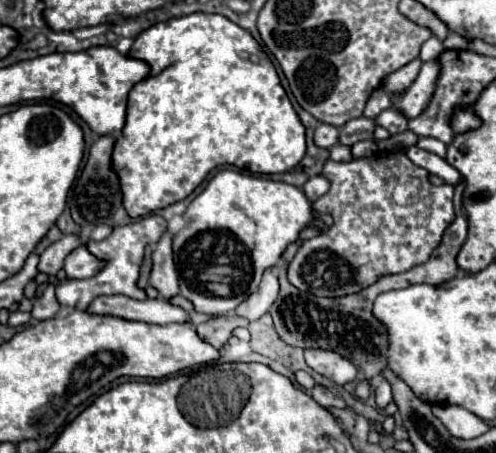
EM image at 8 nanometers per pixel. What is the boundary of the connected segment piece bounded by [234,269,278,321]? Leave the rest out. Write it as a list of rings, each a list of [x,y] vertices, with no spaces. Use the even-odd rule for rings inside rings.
[[[268,269],[262,277],[258,291],[252,293],[246,301],[242,301],[234,313],[248,321],[256,321],[264,313],[268,313],[268,309],[272,307],[276,297],[278,297],[278,277],[276,277],[274,269]]]

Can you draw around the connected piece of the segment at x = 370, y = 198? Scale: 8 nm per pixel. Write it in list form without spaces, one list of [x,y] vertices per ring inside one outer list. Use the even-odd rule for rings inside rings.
[[[402,151],[376,153],[362,159],[352,159],[348,163],[336,163],[328,159],[324,163],[322,175],[330,181],[330,191],[322,195],[318,201],[314,201],[312,207],[318,213],[330,213],[334,217],[334,225],[324,235],[304,241],[298,247],[294,259],[290,261],[288,281],[300,291],[310,291],[312,295],[318,297],[344,297],[350,293],[358,293],[360,289],[376,283],[384,275],[404,273],[414,265],[428,261],[430,253],[440,245],[446,227],[454,221],[454,207],[452,207],[454,187],[448,183],[432,185],[428,179],[430,173],[416,167]],[[400,183],[414,183],[414,187],[418,189],[416,203],[398,205],[392,199],[392,193]]]

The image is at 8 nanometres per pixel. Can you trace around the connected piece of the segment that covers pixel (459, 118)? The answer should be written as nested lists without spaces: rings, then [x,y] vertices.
[[[472,107],[470,109],[458,109],[452,117],[452,127],[456,133],[464,133],[468,129],[474,129],[480,125],[480,119],[474,115]]]

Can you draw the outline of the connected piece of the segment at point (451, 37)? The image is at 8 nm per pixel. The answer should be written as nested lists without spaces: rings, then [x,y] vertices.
[[[448,33],[448,37],[444,39],[444,49],[466,49],[468,41],[456,33]]]

